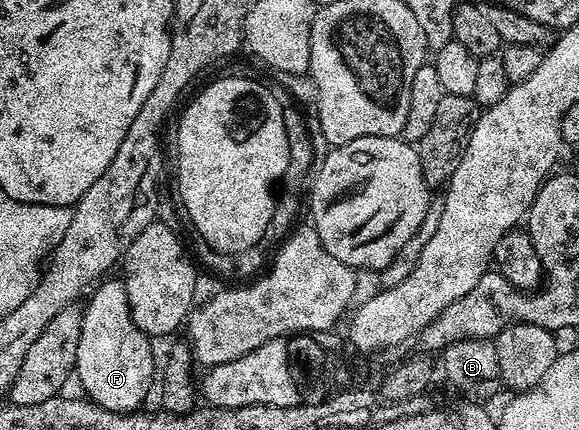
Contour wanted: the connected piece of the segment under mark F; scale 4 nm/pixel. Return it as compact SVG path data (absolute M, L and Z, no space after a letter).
M106 277L92 287L88 295L89 303L84 303L81 312L81 331L79 332L79 348L75 367L76 381L81 381L84 397L90 398L103 408L111 408L111 412L132 414L142 409L141 401L149 394L149 385L154 385L153 350L149 347L150 335L144 334L135 324L131 316L131 308L127 300L124 281L120 277Z

